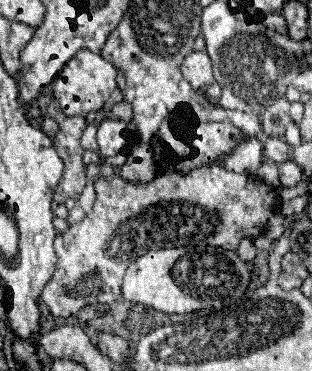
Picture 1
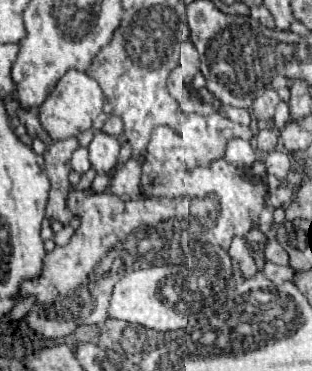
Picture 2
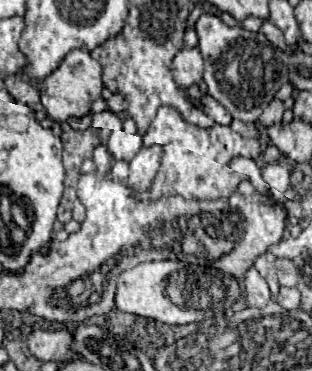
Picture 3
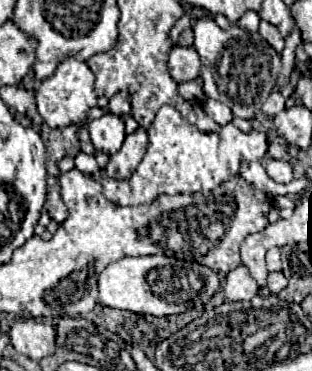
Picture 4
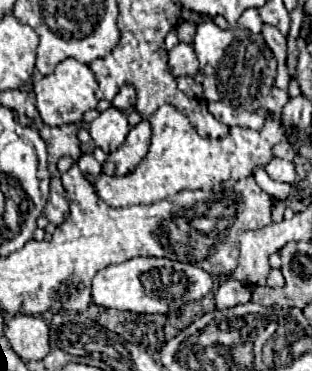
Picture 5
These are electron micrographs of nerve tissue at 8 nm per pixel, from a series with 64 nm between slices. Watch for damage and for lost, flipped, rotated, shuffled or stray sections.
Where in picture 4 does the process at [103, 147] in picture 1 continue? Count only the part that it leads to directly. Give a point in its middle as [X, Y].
[107, 134]

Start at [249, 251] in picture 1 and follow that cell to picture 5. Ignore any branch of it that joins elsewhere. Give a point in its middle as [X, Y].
[233, 292]

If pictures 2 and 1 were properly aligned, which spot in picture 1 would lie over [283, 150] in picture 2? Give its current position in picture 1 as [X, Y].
[296, 159]

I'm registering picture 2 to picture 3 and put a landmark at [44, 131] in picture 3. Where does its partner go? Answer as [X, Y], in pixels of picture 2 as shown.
[25, 144]

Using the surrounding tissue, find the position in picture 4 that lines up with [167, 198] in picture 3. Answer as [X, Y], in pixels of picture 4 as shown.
[150, 192]

